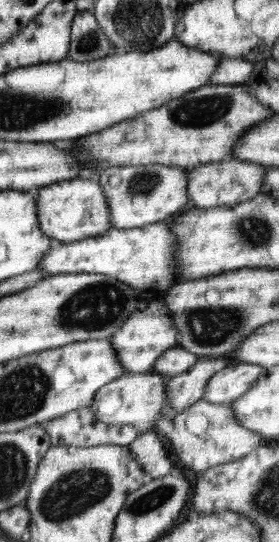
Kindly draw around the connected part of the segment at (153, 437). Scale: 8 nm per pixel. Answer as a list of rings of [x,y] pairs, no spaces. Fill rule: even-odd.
[[[153,431],[145,432],[129,448],[135,462],[143,468],[149,479],[165,477],[175,470],[171,460],[173,454],[169,453],[163,440]]]

